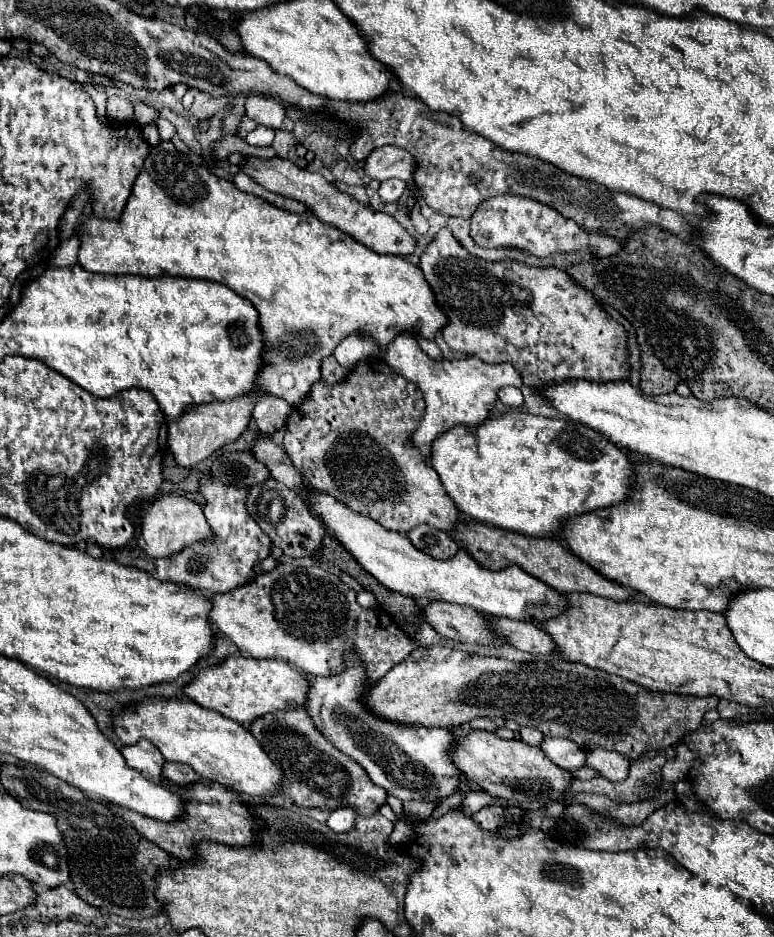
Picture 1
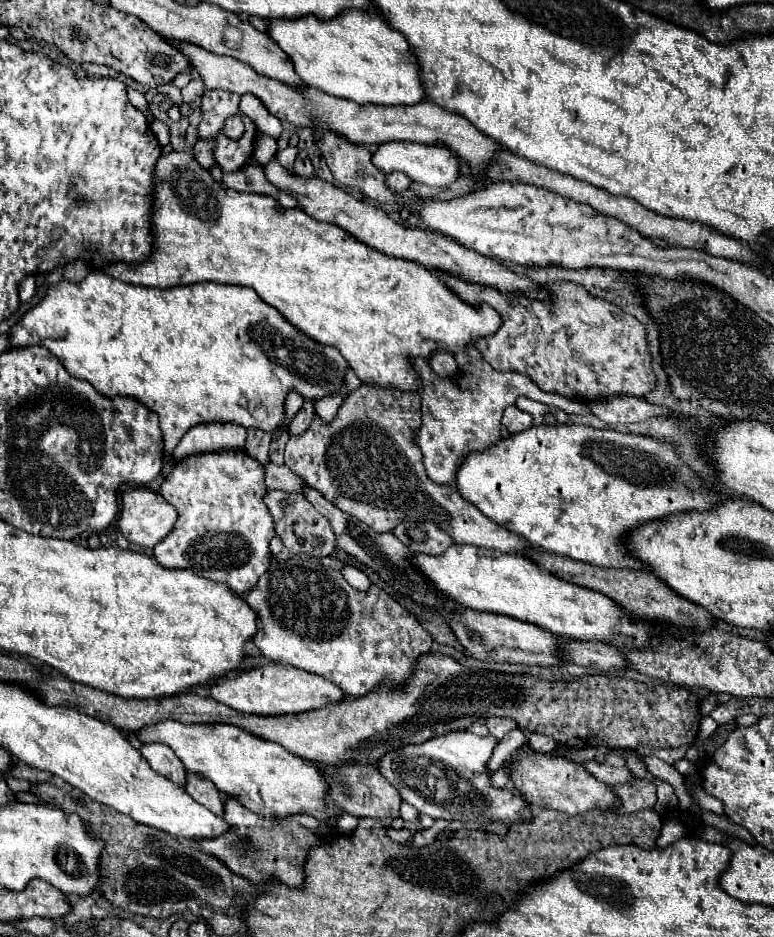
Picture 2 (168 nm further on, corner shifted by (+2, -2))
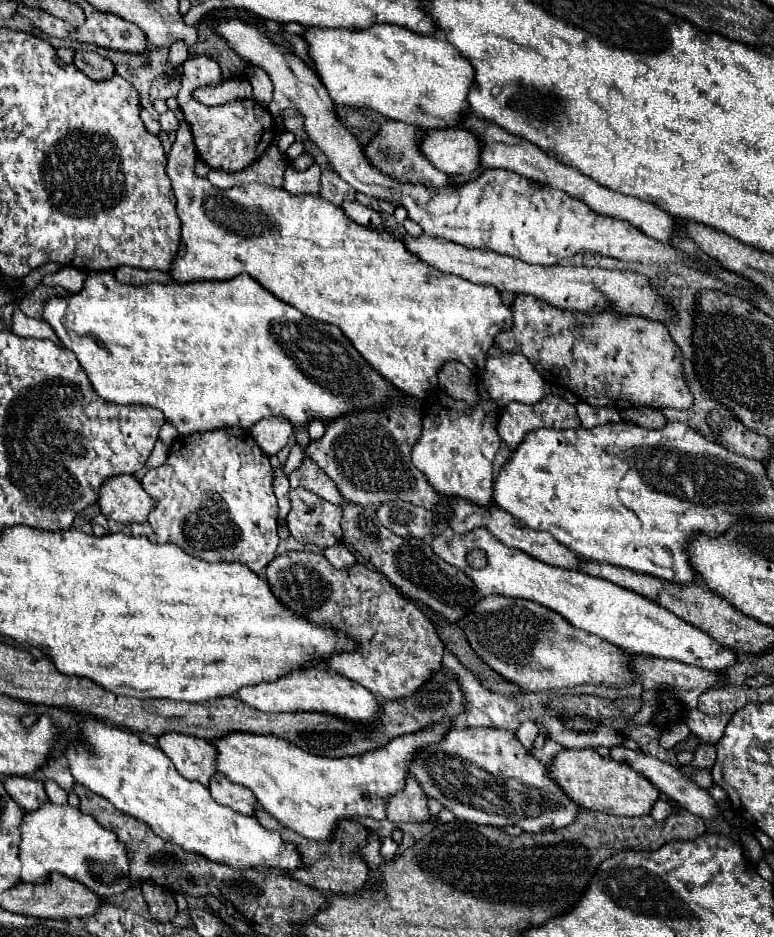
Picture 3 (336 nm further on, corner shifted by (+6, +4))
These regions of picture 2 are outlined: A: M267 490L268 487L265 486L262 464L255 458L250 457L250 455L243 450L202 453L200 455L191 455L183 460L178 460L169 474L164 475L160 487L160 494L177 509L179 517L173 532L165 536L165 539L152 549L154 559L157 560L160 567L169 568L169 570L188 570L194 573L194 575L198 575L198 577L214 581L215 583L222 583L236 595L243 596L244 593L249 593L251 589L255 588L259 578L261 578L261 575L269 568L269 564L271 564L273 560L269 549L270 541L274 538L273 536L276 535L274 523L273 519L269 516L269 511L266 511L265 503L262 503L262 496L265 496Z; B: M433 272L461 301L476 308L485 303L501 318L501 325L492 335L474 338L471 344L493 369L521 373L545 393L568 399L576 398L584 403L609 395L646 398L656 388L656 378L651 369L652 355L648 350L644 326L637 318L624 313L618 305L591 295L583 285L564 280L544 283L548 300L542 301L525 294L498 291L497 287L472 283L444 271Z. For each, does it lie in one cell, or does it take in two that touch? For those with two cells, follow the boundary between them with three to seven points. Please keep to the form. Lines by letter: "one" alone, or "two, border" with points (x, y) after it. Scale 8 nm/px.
A: one
B: one

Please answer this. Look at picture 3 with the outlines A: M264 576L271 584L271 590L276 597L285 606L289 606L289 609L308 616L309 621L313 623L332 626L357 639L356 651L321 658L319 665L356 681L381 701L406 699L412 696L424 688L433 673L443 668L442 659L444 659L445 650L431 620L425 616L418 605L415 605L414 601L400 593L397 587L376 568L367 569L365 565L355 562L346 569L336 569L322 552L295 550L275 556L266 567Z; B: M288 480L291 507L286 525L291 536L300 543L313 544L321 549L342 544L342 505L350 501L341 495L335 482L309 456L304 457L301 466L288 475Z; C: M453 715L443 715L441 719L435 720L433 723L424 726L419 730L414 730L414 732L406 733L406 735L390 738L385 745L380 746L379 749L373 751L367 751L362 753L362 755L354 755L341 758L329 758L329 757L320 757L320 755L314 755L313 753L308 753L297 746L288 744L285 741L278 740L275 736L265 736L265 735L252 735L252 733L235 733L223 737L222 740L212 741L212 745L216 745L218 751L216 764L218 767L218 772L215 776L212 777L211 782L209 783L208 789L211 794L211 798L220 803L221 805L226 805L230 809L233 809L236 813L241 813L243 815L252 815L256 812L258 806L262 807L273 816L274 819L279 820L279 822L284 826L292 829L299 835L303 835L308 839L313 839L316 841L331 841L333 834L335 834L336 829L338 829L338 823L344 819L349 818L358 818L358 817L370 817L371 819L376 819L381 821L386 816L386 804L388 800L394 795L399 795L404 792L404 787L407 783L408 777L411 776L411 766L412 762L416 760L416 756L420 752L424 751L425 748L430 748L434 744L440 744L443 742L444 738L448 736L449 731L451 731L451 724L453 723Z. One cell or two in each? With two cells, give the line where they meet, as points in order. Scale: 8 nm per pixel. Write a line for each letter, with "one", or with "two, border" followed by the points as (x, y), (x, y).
A: one
B: two, border (290, 488), (306, 488), (318, 496), (341, 506)
C: two, border (218, 772), (223, 772), (232, 781), (244, 784), (254, 794), (258, 805)

